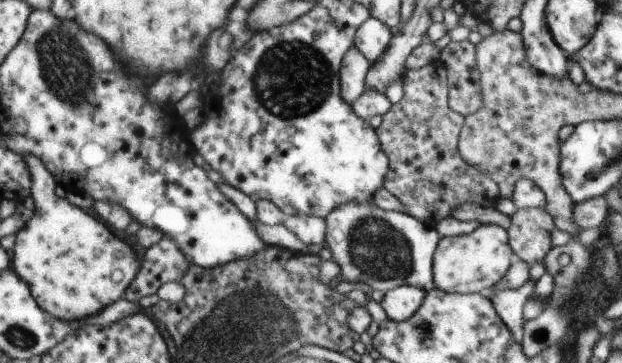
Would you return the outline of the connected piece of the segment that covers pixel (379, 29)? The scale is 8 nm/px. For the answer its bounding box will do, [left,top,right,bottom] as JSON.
[355,17,394,63]

